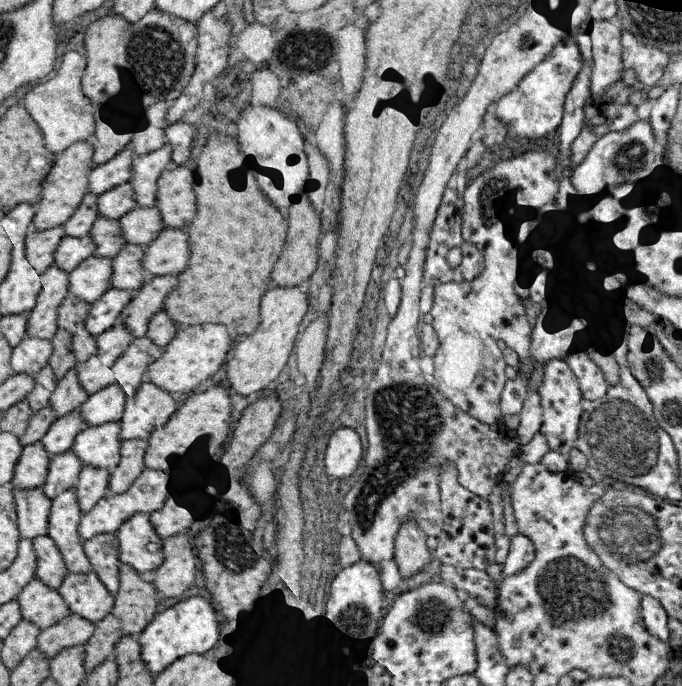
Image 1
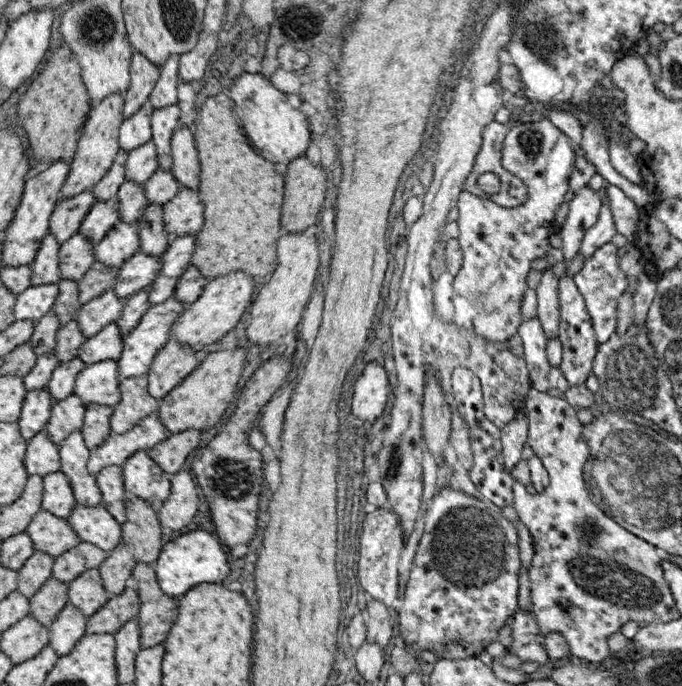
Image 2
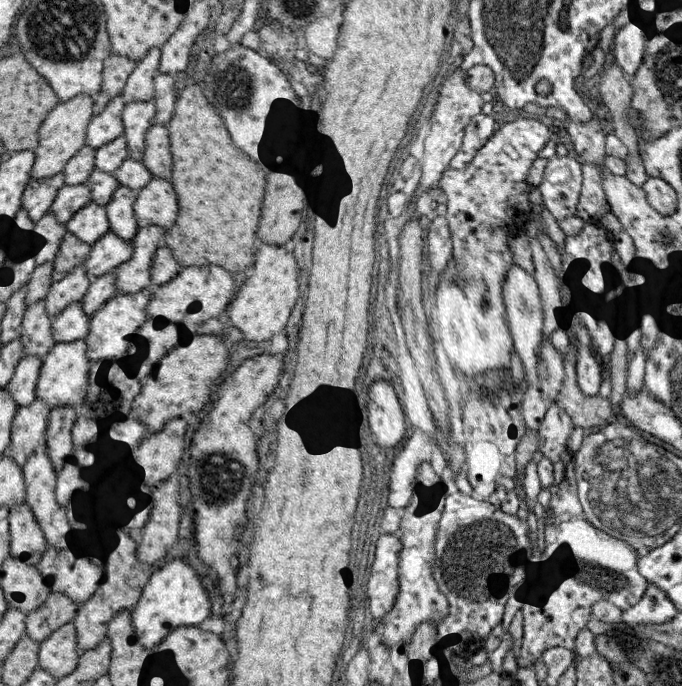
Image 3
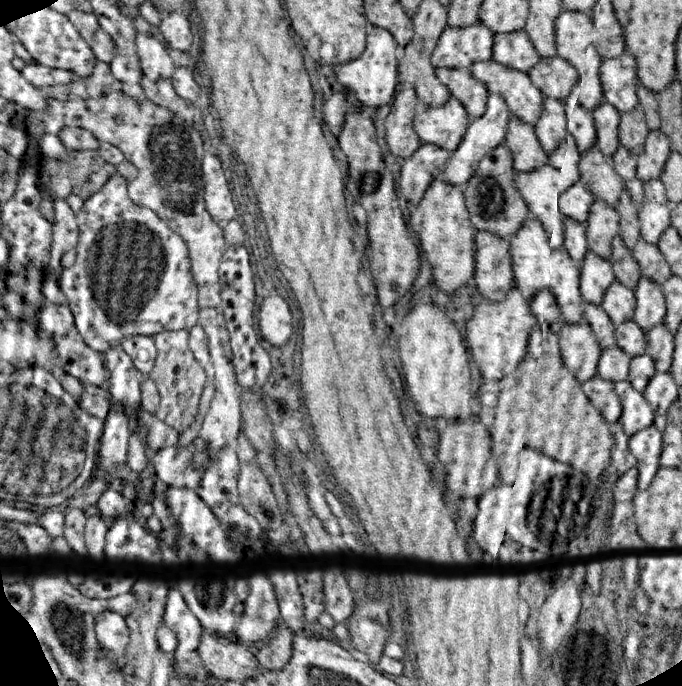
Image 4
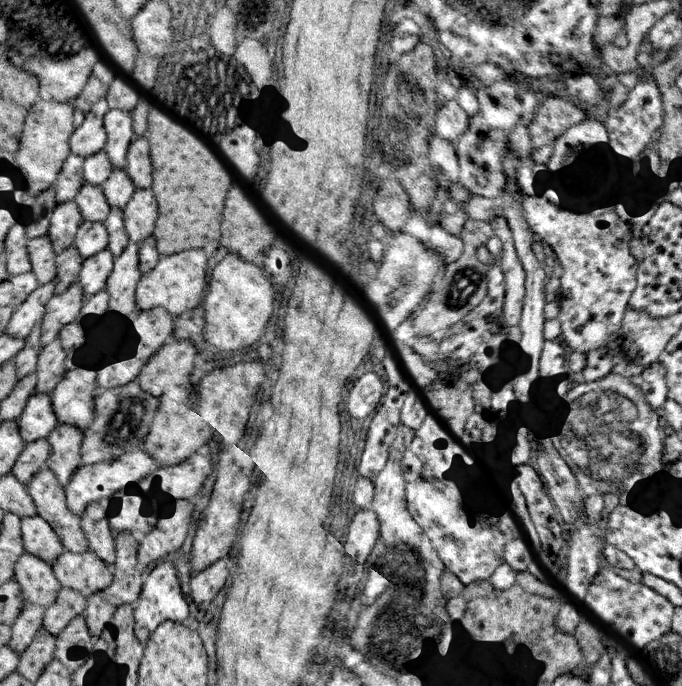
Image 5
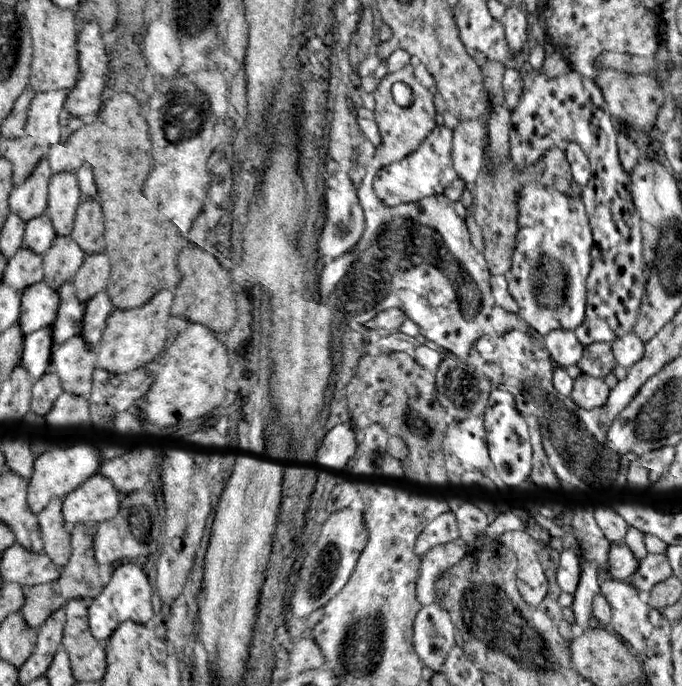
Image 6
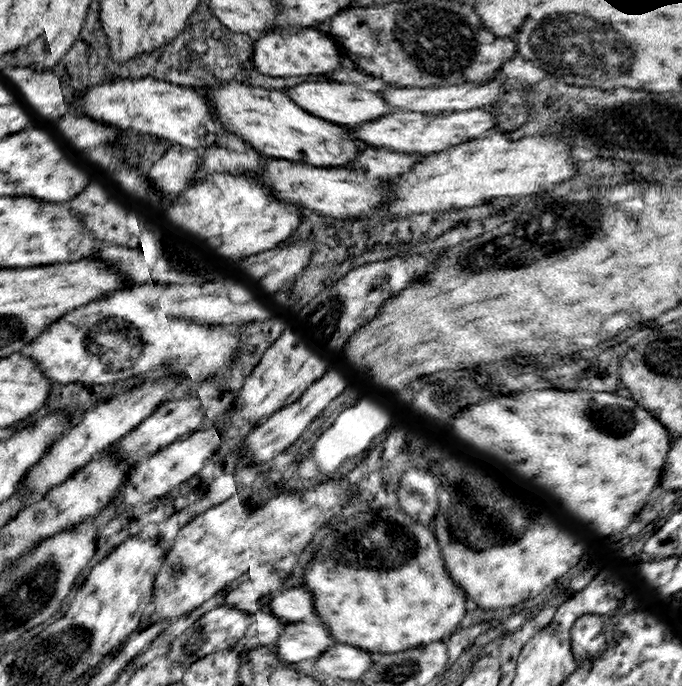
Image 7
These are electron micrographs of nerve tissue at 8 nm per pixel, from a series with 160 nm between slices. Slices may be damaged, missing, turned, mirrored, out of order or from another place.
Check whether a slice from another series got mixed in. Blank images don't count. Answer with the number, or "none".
7

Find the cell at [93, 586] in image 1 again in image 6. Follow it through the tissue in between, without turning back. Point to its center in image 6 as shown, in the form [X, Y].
[17, 565]

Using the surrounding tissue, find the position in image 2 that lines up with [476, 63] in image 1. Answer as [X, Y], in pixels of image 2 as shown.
[500, 15]

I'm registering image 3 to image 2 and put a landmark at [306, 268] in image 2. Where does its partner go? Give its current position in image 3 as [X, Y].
[296, 264]

